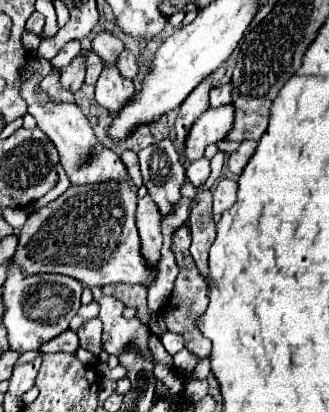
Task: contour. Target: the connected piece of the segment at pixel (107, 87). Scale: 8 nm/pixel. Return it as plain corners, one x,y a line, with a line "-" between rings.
103,63
103,71
99,75
99,81
95,85
95,99
101,107
109,109
111,113
117,113
117,109
121,105
125,105
125,101
129,101
129,97
133,97
135,87
131,79
125,79
117,65
109,65

